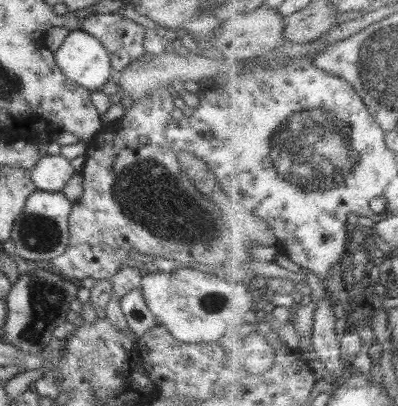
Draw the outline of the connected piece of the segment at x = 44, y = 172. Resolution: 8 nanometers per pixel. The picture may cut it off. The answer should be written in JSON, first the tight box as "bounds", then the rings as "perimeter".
{"bounds":[30,154,75,192],"perimeter":[[[45,154],[30,168],[30,179],[37,190],[55,192],[75,173],[65,157]]]}

